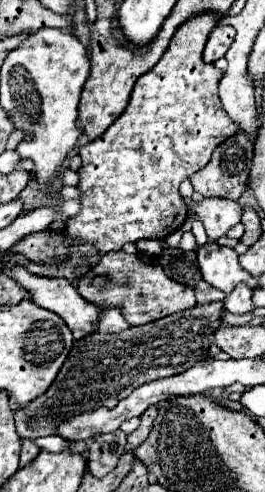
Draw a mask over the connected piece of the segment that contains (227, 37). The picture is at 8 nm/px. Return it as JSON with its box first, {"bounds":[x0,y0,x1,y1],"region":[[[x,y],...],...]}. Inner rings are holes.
{"bounds":[204,24,236,62],"region":[[[218,24],[208,36],[208,42],[204,48],[204,60],[214,62],[214,60],[222,58],[234,40],[234,34],[236,34],[236,30],[232,26]]]}

